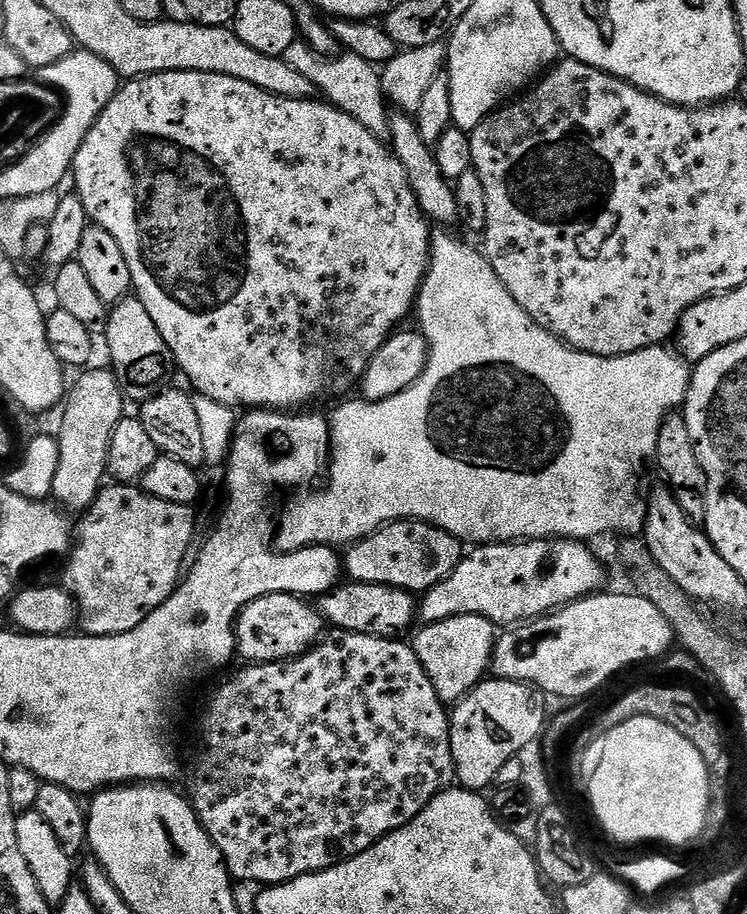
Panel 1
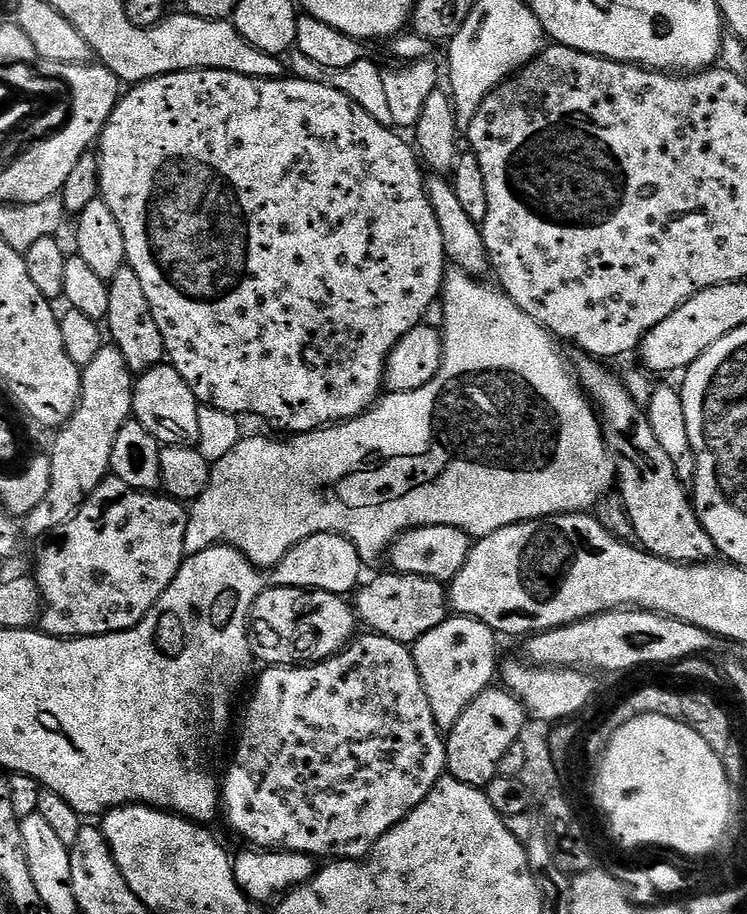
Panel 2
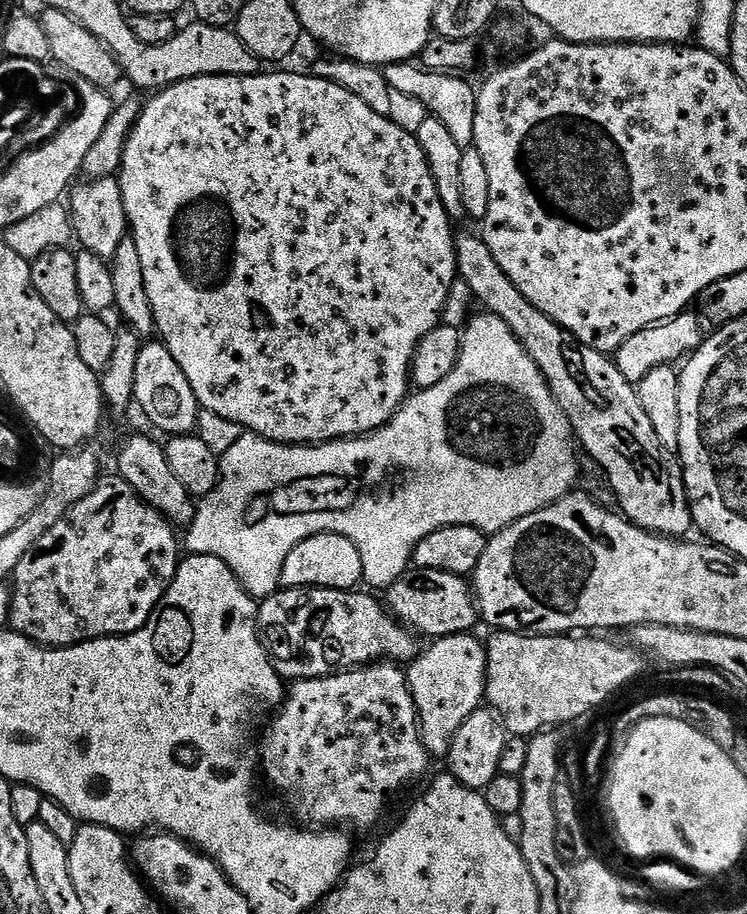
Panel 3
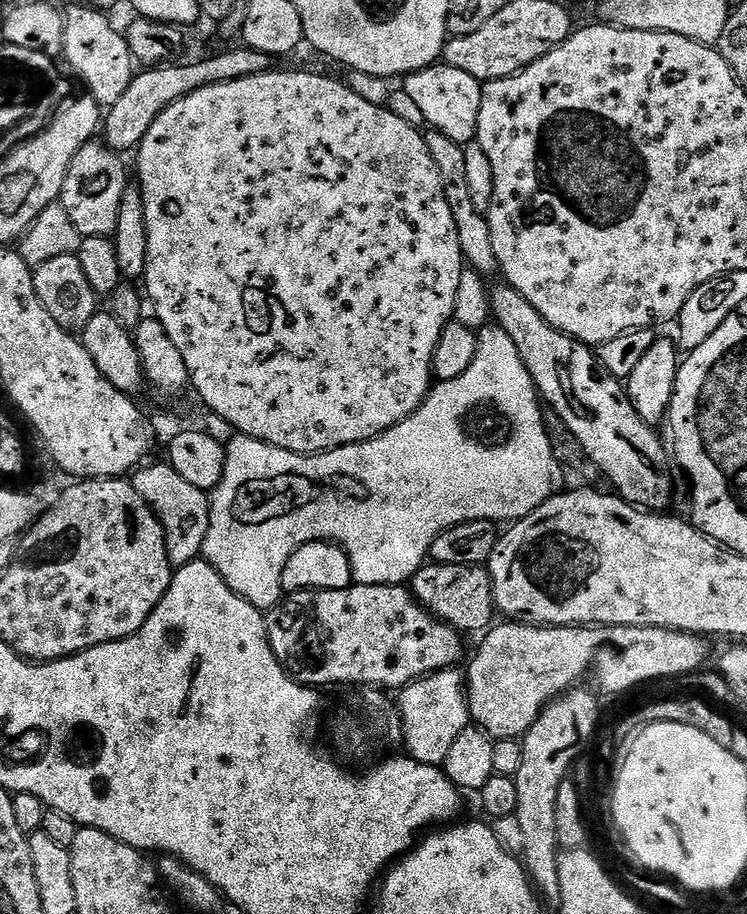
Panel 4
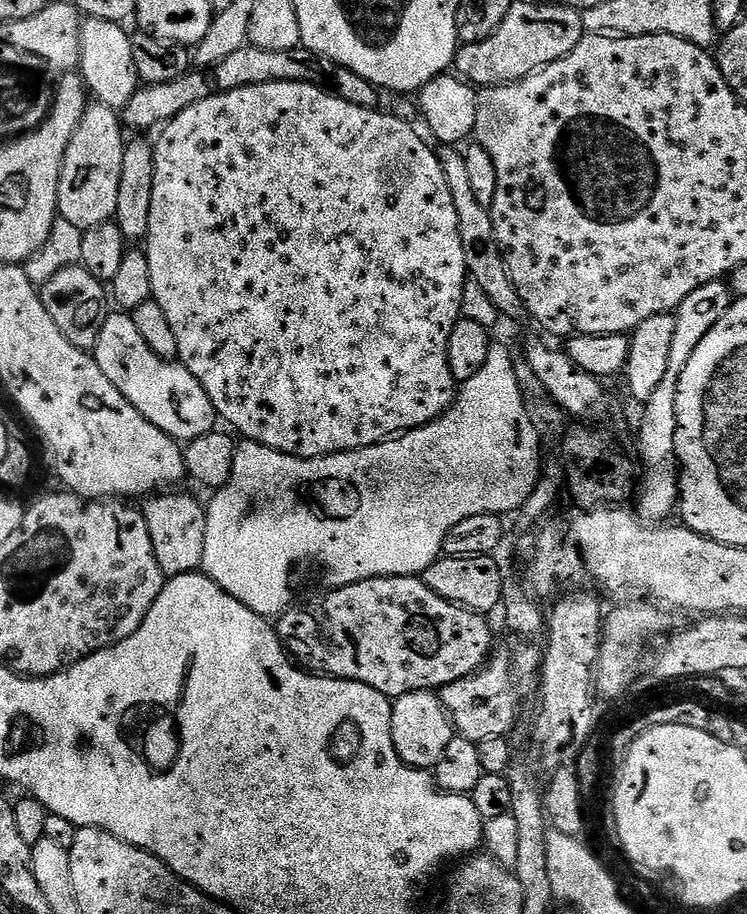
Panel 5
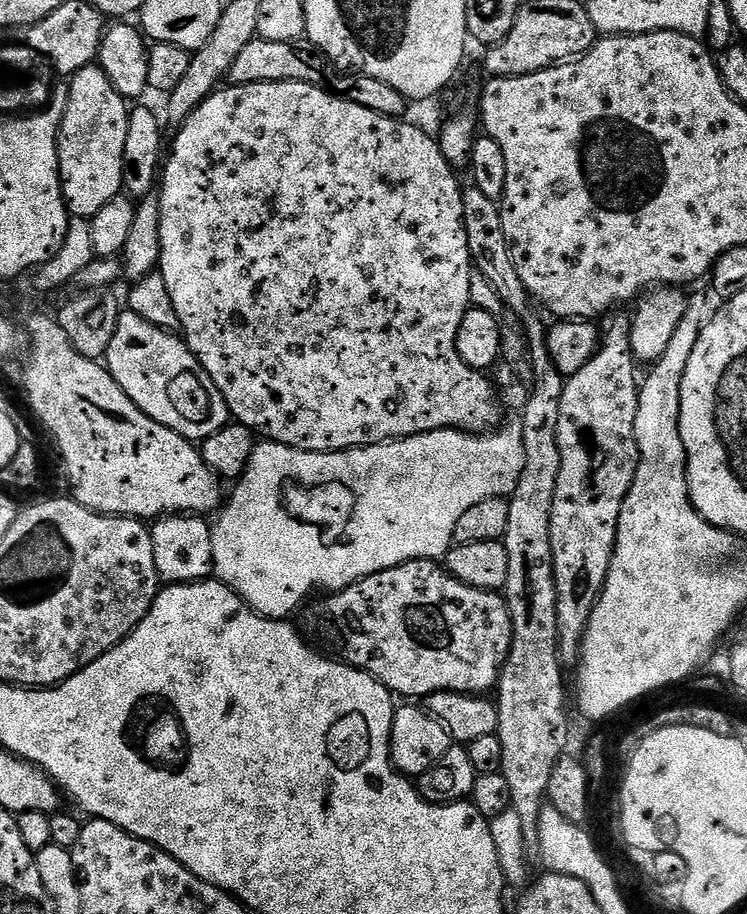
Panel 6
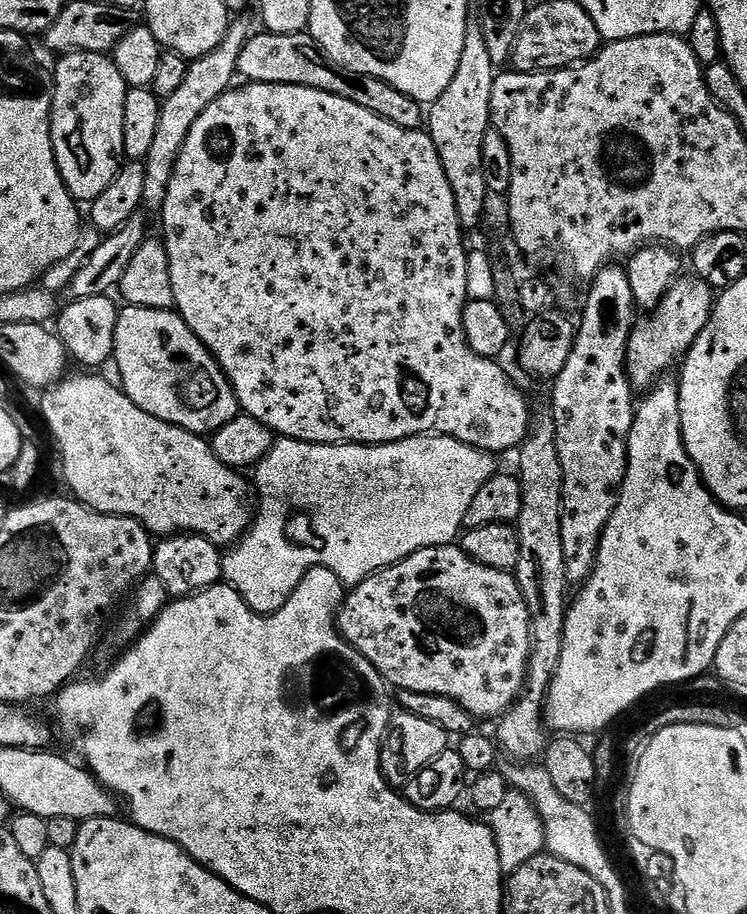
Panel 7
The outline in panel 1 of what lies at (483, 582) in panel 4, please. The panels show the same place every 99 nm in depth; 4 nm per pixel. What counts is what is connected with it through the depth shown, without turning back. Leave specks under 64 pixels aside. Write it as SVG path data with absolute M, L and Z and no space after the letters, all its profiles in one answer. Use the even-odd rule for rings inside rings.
M344 582L319 597L318 608L325 621L333 629L362 634L396 634L411 622L418 608L418 600L406 588L395 588L385 584L357 584Z

